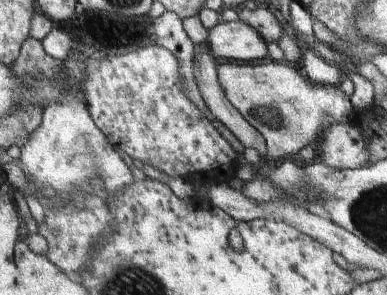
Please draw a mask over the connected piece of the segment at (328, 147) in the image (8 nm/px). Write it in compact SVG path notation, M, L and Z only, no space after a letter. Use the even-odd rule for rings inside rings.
M349 122L333 124L329 128L325 128L315 160L325 162L329 168L336 168L337 170L356 169L367 165L369 163L369 151L362 131Z

